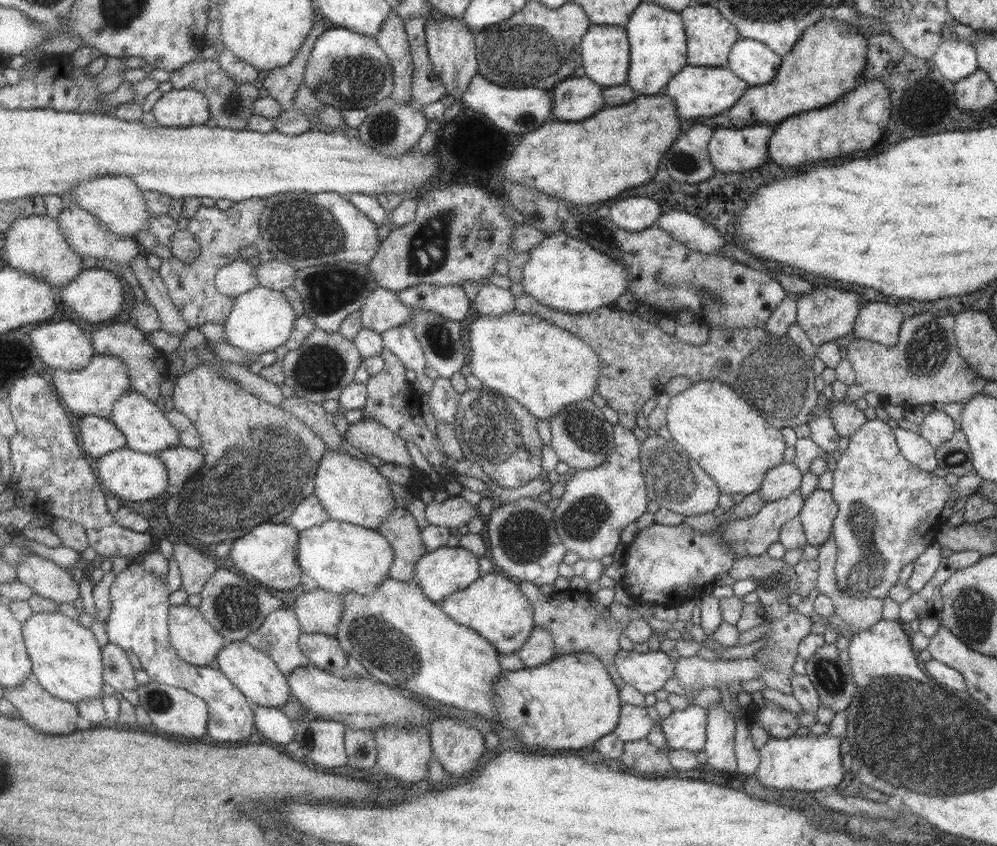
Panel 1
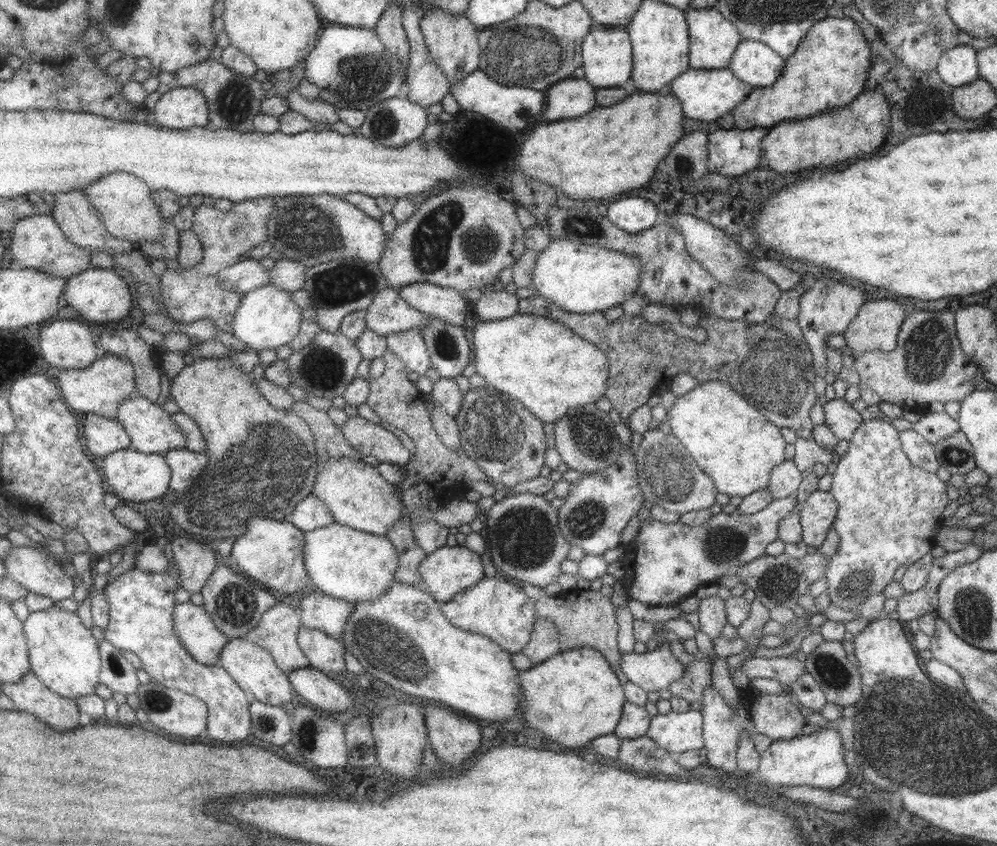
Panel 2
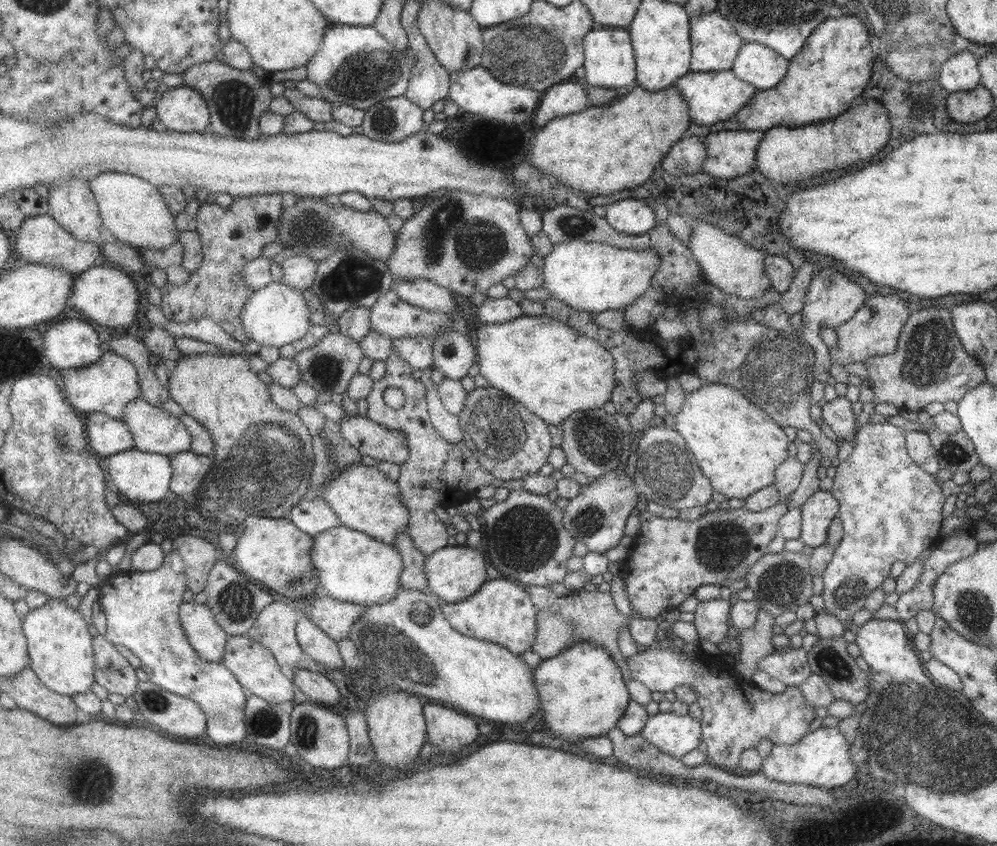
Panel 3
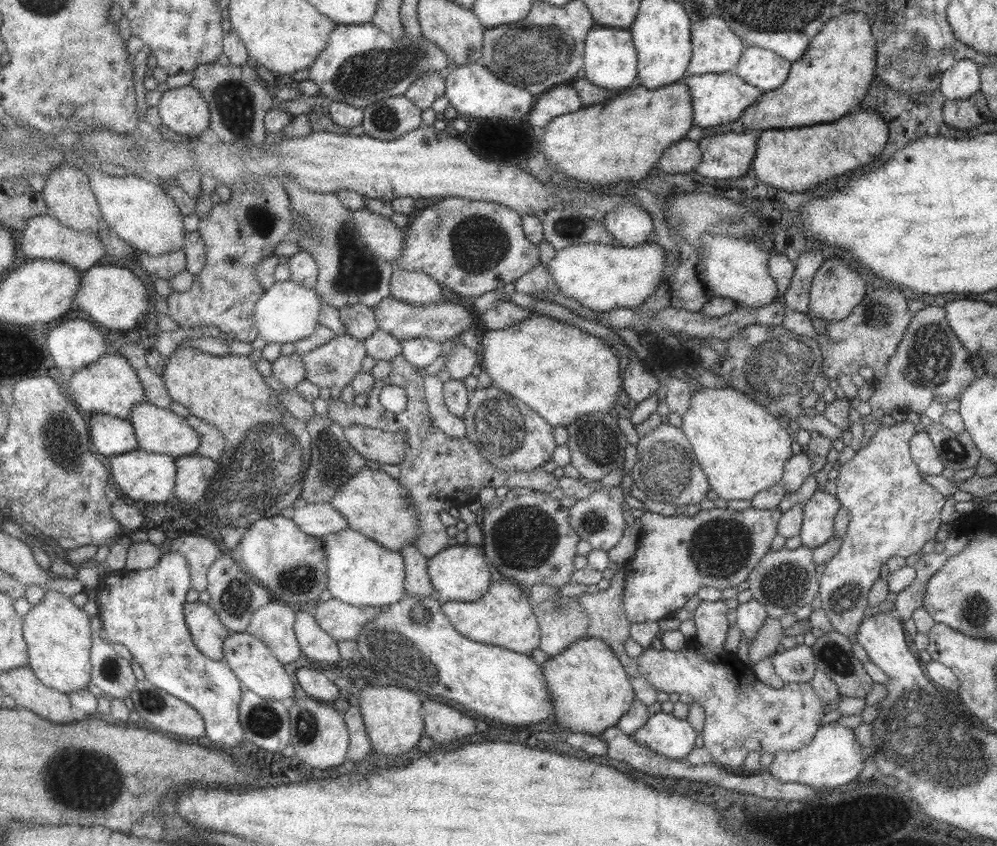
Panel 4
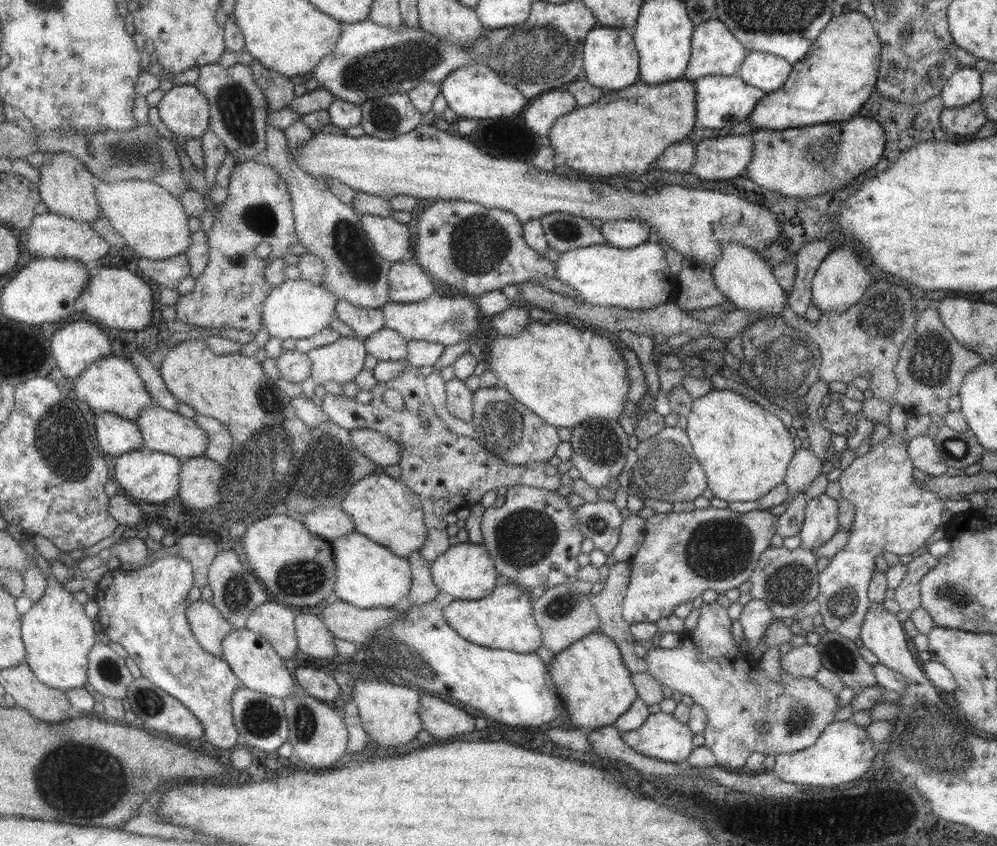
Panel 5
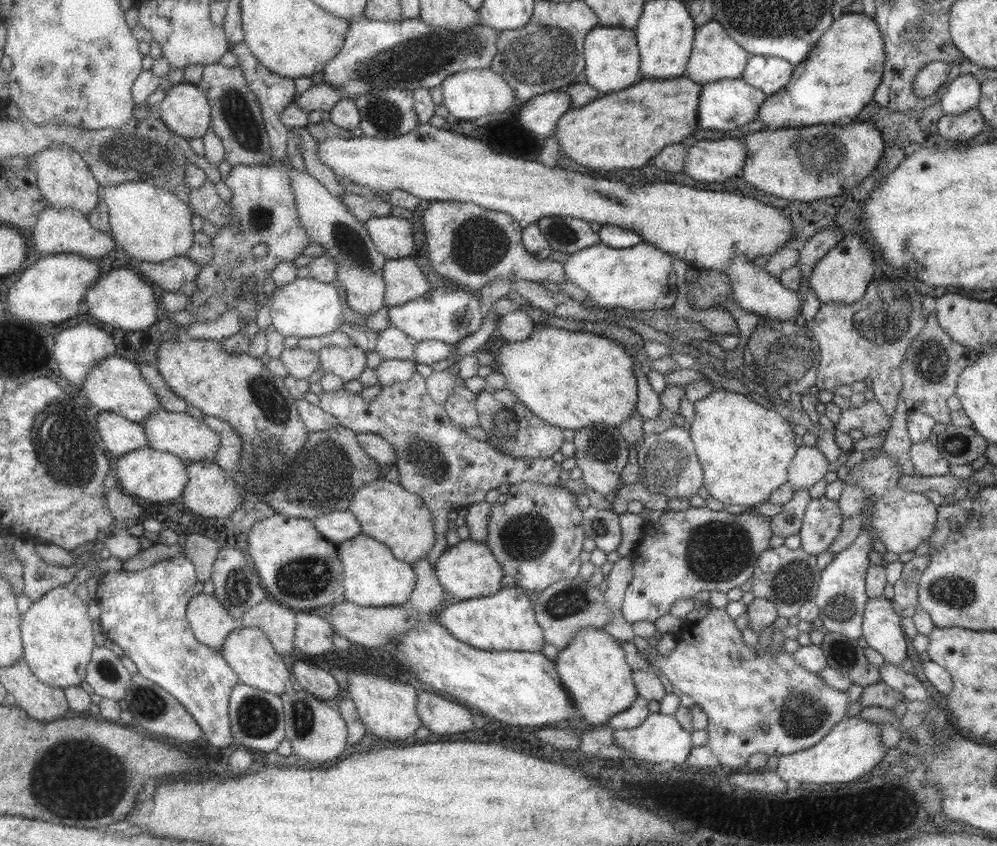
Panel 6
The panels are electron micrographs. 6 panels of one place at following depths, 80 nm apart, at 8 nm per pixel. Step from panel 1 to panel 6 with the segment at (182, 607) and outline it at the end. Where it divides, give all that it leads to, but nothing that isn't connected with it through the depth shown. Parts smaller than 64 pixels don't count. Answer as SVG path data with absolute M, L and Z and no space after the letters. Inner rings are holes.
M198 593L187 606L192 633L206 647L219 652L225 637L236 628L234 619L213 596Z

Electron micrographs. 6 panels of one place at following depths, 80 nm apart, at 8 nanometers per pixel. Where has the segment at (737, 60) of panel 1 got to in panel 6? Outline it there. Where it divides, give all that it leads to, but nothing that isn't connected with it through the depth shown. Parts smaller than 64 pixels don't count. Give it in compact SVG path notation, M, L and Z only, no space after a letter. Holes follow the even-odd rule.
M749 55L740 78L769 96L788 83L793 69L794 66L782 58Z

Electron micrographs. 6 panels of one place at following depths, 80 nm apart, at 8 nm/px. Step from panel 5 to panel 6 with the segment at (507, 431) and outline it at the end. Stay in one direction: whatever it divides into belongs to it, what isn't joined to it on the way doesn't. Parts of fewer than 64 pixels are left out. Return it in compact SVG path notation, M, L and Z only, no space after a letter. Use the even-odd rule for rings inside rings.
M505 387L502 390L487 388L476 394L475 408L478 425L489 435L485 441L503 453L509 453L511 457L550 458L563 444L563 434L558 426L547 424L535 416Z

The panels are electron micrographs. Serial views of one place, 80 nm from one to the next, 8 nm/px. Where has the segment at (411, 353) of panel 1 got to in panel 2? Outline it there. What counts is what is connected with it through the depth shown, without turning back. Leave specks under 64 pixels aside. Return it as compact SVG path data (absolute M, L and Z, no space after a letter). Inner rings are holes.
M419 329L388 334L385 338L386 348L404 362L409 372L419 377L425 375L430 368L430 358Z

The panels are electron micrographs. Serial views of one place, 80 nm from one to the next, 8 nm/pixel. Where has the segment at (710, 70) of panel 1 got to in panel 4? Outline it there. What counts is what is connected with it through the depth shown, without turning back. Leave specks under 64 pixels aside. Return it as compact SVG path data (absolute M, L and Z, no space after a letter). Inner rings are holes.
M733 72L691 75L682 79L681 82L685 83L689 89L694 128L721 126L721 124L731 124L735 120L740 120L743 111L754 104L763 93L758 88L743 82Z

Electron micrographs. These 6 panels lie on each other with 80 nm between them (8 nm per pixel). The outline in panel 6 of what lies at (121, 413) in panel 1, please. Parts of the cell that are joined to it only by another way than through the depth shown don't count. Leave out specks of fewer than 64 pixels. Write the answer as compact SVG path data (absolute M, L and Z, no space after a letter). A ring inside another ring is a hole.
M160 408L159 410L152 412L142 424L147 431L149 447L155 450L160 450L161 452L176 454L180 459L184 459L187 463L213 461L214 454L219 450L220 442L218 434L214 433L214 430L211 430L201 419L187 416L186 413L173 413Z

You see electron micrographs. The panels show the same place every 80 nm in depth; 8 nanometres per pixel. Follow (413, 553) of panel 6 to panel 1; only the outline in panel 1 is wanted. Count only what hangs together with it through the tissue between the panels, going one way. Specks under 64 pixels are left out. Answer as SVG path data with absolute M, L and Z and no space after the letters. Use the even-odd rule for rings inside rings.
M326 450L315 471L312 494L317 497L329 519L377 531L379 525L394 509L389 483L364 459L353 457L343 451Z

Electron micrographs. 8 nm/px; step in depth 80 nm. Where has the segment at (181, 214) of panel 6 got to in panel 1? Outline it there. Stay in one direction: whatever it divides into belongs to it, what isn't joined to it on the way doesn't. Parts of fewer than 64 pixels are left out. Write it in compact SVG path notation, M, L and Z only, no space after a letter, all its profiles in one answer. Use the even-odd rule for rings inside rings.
M107 175L80 182L71 192L64 195L84 209L96 214L119 237L138 237L150 226L150 214L145 206L144 190L129 175Z

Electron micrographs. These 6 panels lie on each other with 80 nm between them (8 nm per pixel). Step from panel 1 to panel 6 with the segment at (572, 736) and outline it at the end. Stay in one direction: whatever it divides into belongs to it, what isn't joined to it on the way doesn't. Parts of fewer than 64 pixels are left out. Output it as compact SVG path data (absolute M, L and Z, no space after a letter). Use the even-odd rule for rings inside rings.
M592 626L578 630L568 644L558 651L553 660L559 674L557 678L561 680L585 724L603 726L609 718L627 710L636 699L638 694L632 670L624 656L624 650L608 632Z

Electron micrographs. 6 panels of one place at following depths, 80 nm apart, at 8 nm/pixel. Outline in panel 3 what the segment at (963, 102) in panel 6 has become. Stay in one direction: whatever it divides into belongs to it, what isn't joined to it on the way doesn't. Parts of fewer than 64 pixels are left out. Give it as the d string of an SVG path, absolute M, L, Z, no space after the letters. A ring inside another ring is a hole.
M964 50L947 58L936 70L938 85L951 94L973 90L980 83L978 59Z

